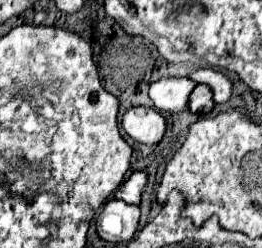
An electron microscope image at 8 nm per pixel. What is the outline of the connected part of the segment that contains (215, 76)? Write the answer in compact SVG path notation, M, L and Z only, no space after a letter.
M197 69L191 73L191 79L197 83L205 83L211 87L213 91L213 99L215 103L227 103L233 95L233 83L229 77L225 77L221 71L217 69Z

